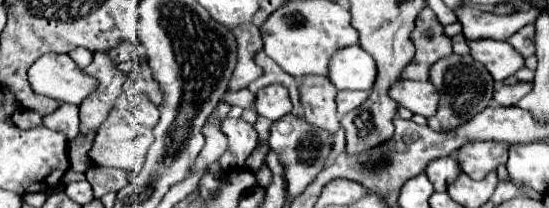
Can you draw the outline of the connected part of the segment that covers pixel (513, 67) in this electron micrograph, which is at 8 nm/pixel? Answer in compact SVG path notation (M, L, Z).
M466 39L466 41L472 57L480 61L496 81L504 81L524 65L524 57L518 55L518 51L514 51L514 47L510 47L506 41L494 39L476 39L476 41Z

